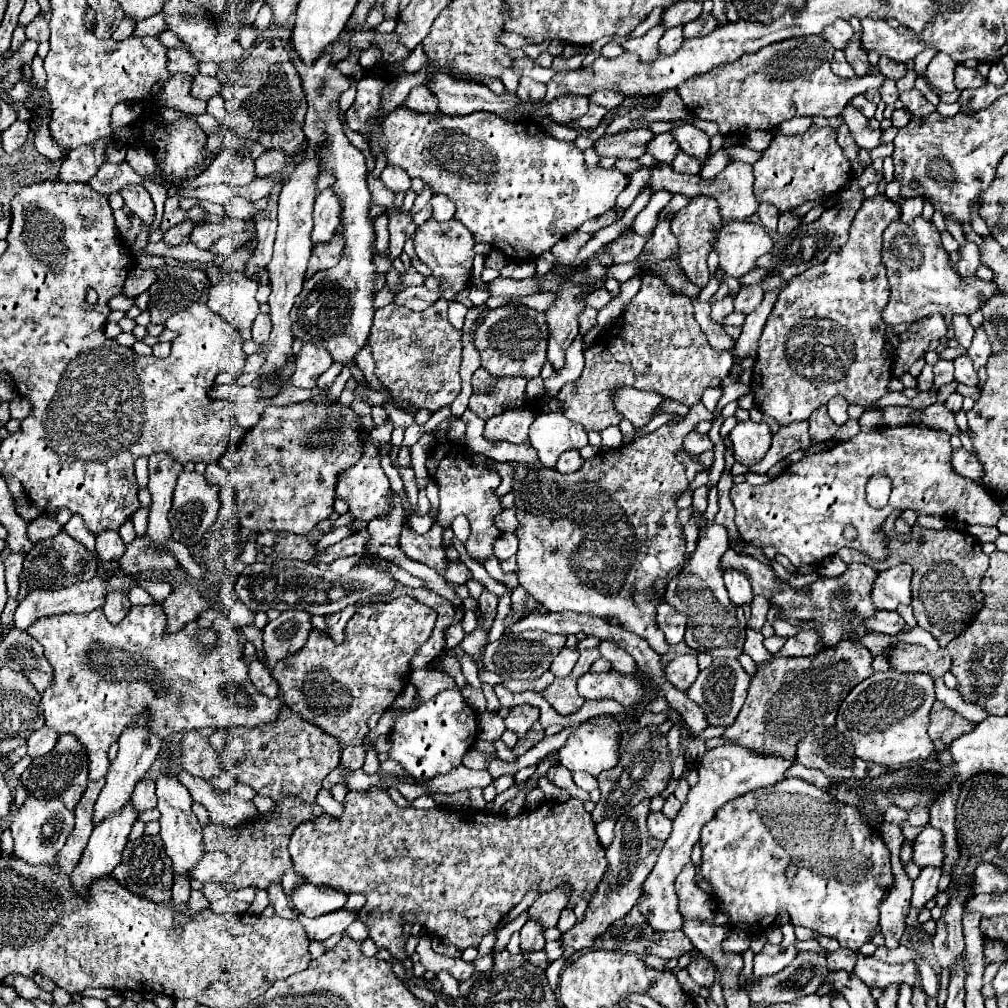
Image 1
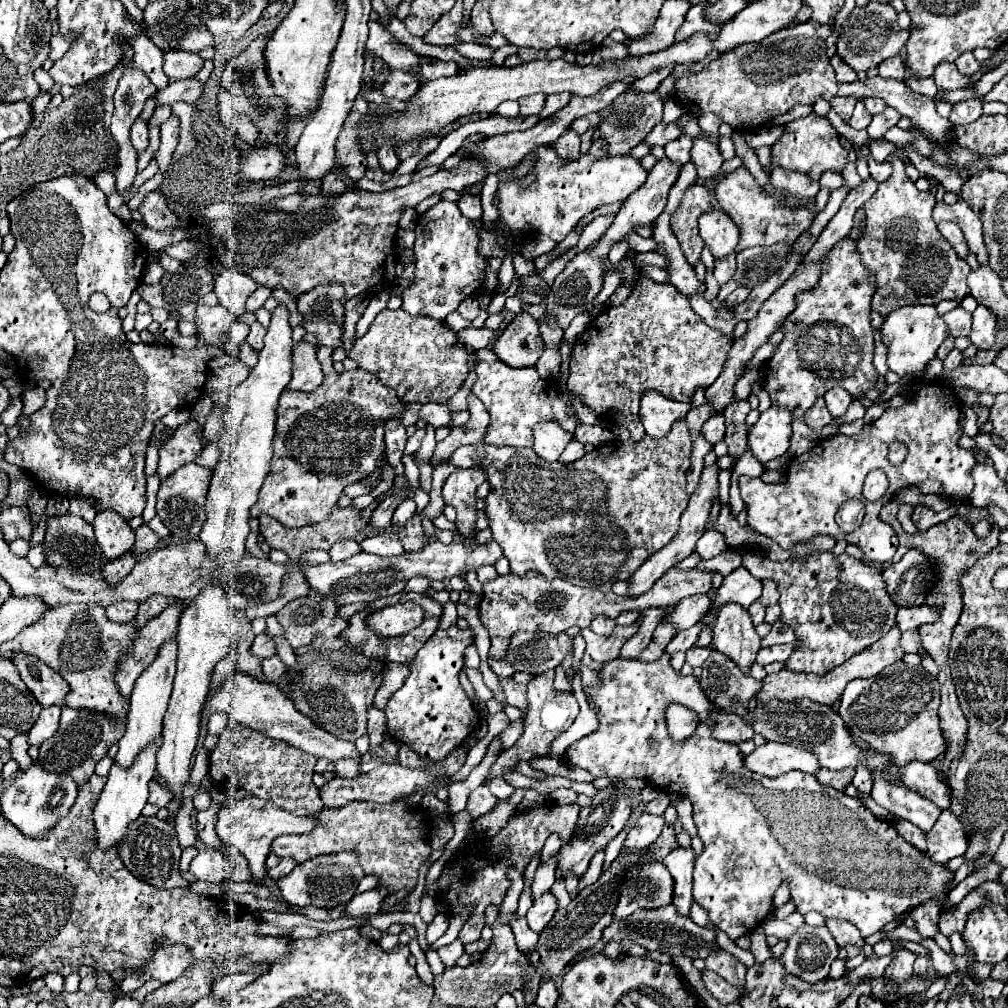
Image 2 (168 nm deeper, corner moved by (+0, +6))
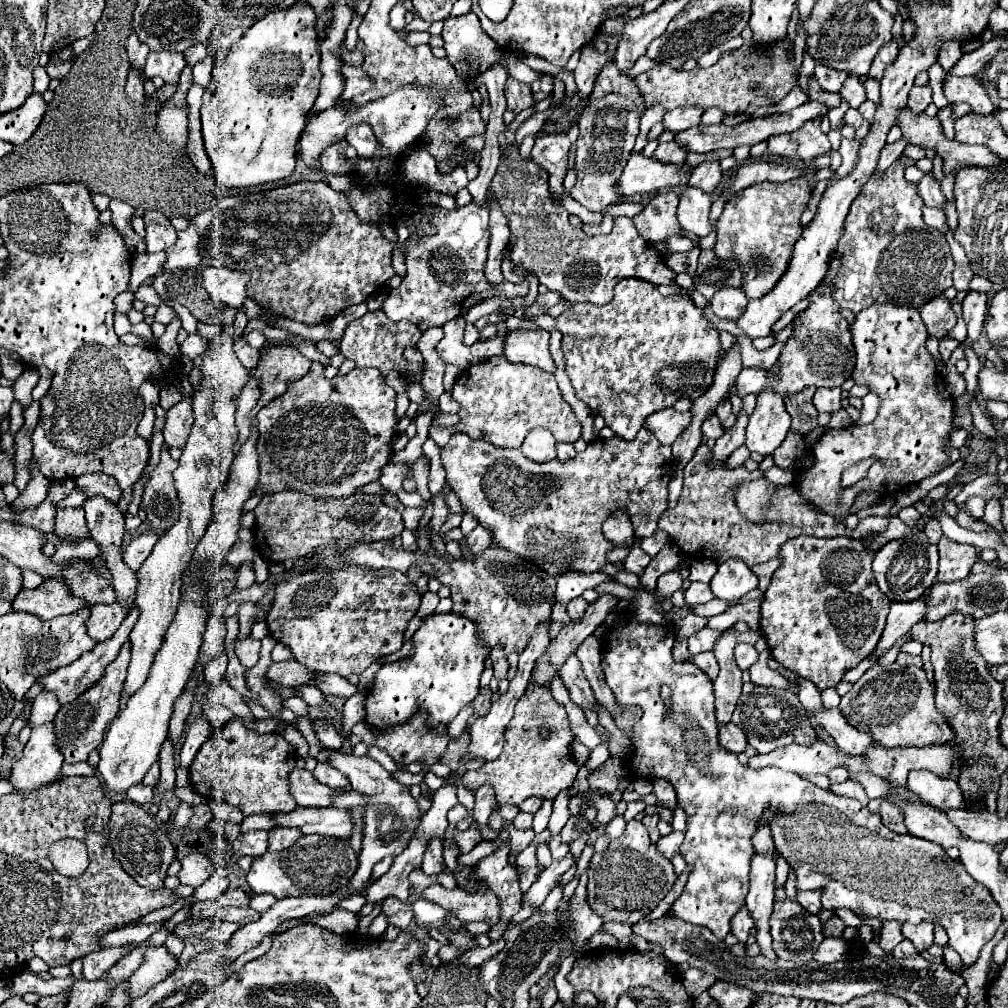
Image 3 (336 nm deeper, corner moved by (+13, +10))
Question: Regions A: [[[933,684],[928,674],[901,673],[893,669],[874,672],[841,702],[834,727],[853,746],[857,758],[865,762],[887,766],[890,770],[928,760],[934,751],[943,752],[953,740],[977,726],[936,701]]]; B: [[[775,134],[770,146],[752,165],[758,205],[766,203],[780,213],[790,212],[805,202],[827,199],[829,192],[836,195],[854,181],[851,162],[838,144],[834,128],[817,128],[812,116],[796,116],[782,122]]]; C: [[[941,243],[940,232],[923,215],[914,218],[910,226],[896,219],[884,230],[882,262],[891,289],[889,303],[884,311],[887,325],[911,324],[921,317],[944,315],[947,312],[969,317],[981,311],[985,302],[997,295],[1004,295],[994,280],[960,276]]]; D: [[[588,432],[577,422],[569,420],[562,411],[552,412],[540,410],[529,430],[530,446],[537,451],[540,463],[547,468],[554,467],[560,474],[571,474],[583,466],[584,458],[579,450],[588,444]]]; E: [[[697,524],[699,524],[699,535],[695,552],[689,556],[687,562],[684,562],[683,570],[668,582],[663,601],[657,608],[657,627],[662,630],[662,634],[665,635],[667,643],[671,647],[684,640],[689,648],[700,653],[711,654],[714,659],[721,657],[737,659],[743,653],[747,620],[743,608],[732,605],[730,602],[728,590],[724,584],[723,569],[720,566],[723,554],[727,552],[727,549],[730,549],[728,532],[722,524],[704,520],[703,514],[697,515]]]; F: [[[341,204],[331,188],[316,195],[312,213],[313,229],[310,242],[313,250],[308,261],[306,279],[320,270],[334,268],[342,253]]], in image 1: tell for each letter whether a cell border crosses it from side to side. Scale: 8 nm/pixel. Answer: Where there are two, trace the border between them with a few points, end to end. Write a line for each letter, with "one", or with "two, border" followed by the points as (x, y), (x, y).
A: two, border (935, 700), (931, 704), (927, 726), (927, 735), (933, 744), (934, 750)
B: two, border (812, 125), (803, 133), (798, 134), (776, 132)
C: one
D: two, border (578, 451), (576, 449), (565, 451), (556, 460), (554, 466)
E: two, border (663, 601), (666, 601), (686, 617), (686, 625), (683, 632), (684, 639)
F: two, border (339, 225), (326, 244), (318, 244), (314, 247)

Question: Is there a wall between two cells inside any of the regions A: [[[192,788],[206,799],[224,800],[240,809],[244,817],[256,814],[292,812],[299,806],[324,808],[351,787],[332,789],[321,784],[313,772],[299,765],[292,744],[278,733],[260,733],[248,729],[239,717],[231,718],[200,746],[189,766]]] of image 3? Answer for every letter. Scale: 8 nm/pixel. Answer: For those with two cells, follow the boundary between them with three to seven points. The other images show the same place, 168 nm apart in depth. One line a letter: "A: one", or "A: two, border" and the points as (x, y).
A: two, border (299, 765), (295, 766), (288, 774), (288, 791), (298, 807)

